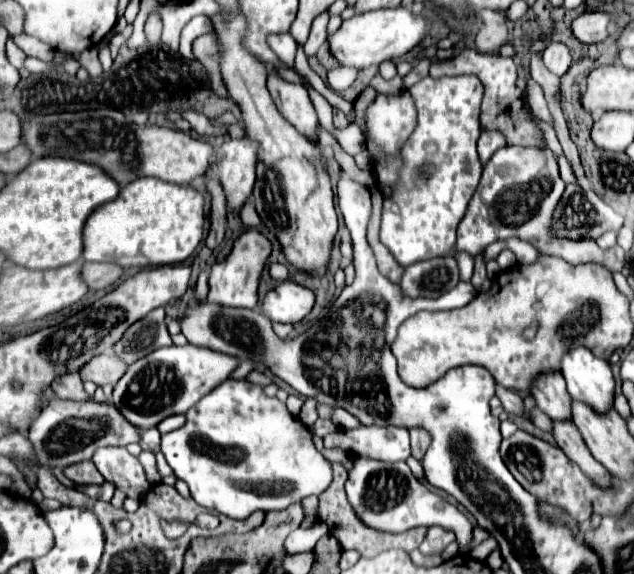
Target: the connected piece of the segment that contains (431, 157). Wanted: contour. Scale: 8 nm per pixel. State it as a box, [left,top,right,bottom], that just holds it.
[380,74,484,266]

